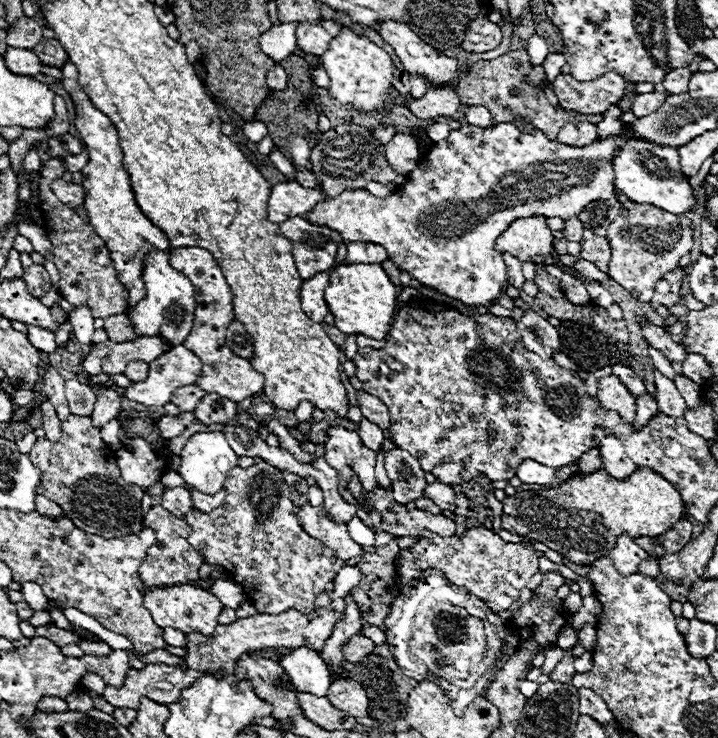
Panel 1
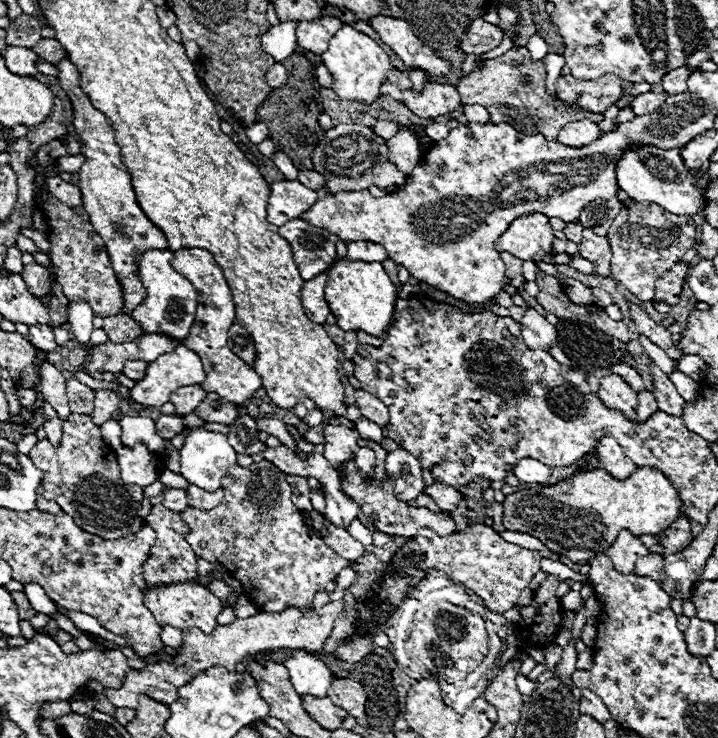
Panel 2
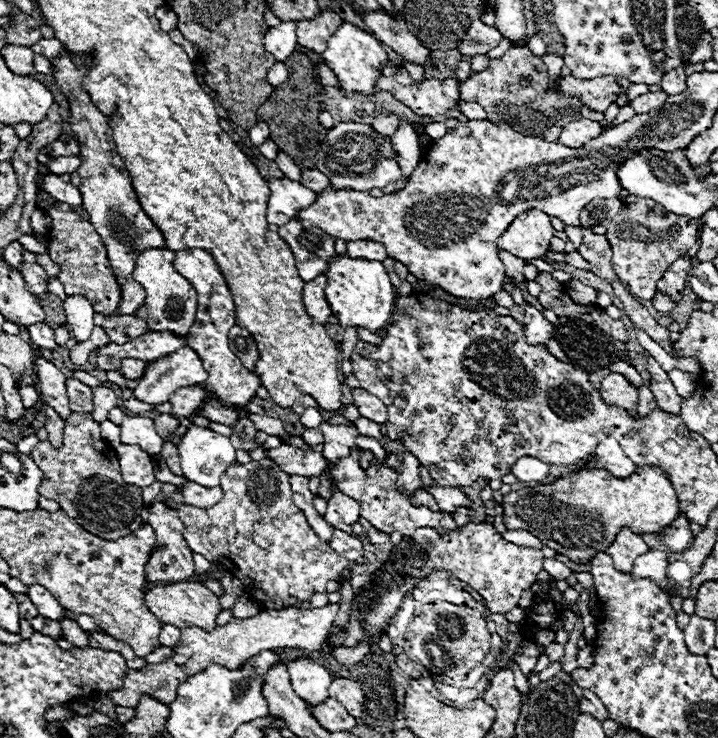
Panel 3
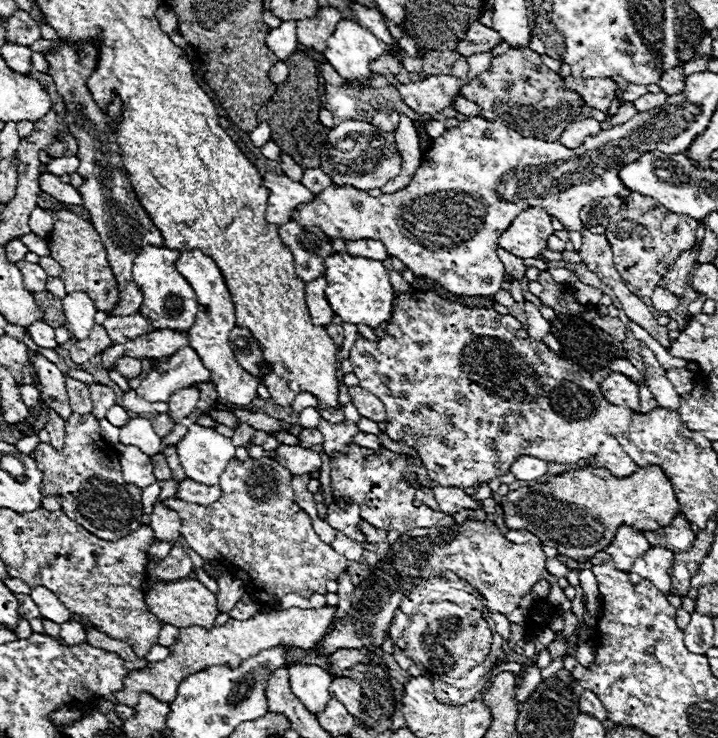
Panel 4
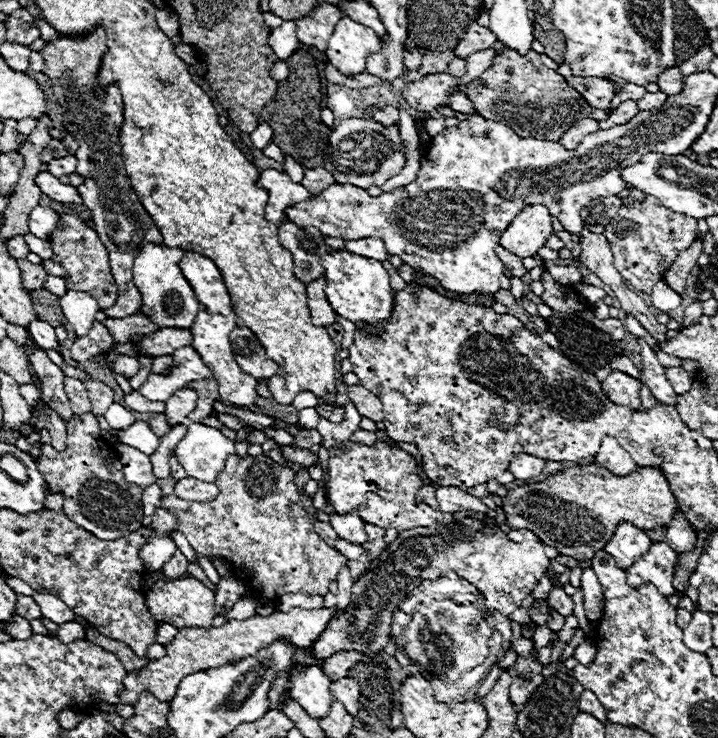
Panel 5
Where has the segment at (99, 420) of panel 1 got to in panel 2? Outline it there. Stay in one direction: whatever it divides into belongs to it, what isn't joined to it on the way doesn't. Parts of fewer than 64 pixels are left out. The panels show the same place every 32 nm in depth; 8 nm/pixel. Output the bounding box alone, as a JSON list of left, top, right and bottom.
[92,390,120,424]

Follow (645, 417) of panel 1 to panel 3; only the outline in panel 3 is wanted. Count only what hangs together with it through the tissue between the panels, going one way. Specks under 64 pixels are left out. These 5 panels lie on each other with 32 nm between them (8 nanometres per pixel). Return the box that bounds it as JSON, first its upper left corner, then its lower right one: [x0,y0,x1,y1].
[638,386,658,416]

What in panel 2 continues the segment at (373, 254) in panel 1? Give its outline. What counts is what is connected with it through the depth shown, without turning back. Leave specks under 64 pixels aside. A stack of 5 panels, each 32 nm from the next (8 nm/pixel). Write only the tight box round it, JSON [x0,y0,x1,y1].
[348,242,388,262]

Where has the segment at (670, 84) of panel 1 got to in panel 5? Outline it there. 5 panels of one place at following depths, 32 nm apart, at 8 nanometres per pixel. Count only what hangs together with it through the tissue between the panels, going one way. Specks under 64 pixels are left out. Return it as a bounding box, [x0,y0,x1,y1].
[658,66,682,96]

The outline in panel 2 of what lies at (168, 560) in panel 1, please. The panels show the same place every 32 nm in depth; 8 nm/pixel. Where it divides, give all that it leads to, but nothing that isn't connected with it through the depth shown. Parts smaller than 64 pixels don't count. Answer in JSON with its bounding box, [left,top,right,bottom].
[144,504,198,586]

